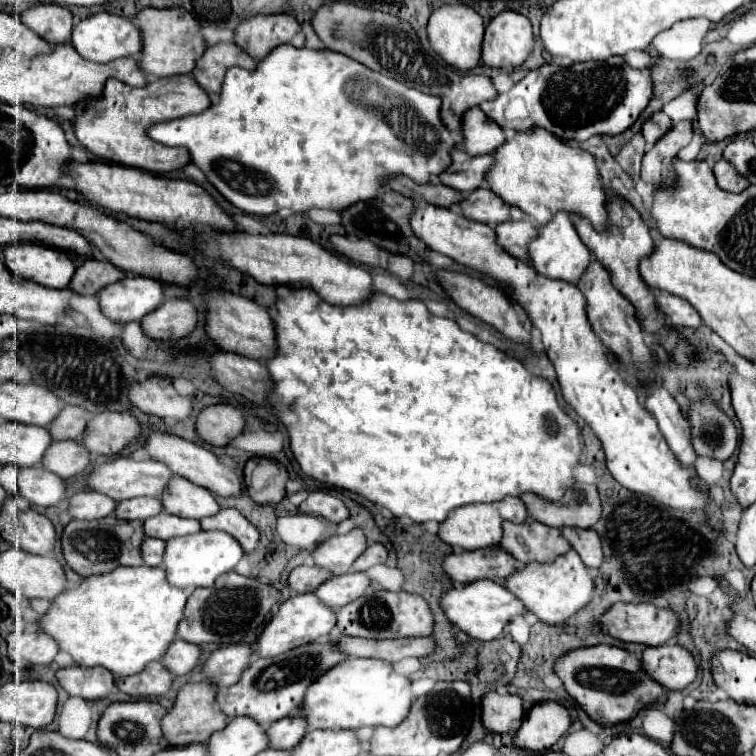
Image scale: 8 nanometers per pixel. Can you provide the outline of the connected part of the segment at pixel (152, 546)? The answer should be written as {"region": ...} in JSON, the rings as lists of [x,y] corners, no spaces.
{"region":[[[145,539],[143,541],[143,547],[141,547],[141,551],[143,551],[143,561],[147,563],[147,565],[153,565],[153,567],[159,567],[161,563],[163,563],[163,551],[165,551],[165,541],[161,541],[161,539]]]}

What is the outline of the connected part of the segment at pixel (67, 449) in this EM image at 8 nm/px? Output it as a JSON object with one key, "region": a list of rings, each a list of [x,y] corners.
{"region":[[[55,441],[47,449],[43,465],[61,479],[71,479],[87,471],[91,465],[91,453],[79,441]]]}

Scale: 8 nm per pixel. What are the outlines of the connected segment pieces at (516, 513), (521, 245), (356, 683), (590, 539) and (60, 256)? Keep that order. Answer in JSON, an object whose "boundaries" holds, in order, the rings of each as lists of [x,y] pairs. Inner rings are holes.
{"boundaries":[[[[507,497],[499,503],[479,503],[457,507],[451,515],[441,523],[439,537],[449,543],[455,551],[475,551],[475,549],[491,549],[501,545],[503,537],[503,521],[511,523],[525,523],[527,521],[527,507],[519,497]]],[[[505,221],[495,227],[497,245],[503,247],[511,257],[527,257],[527,241],[535,237],[535,227],[527,221]]],[[[347,657],[307,689],[303,715],[311,729],[359,729],[365,725],[395,727],[407,717],[413,701],[411,679],[395,673],[391,663]]],[[[563,527],[563,537],[571,543],[571,547],[581,555],[583,563],[587,563],[589,569],[599,569],[603,563],[603,547],[601,539],[593,529],[575,529],[575,527]]],[[[37,243],[9,245],[5,249],[5,263],[13,275],[51,289],[65,289],[75,273],[75,263],[65,251]]]]}

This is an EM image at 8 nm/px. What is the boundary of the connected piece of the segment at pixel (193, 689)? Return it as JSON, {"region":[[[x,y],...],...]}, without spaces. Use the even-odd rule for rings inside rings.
{"region":[[[209,679],[201,683],[187,683],[177,693],[173,709],[163,717],[163,735],[169,745],[189,745],[189,743],[205,743],[215,731],[227,725],[227,715],[215,707],[215,685]]]}

